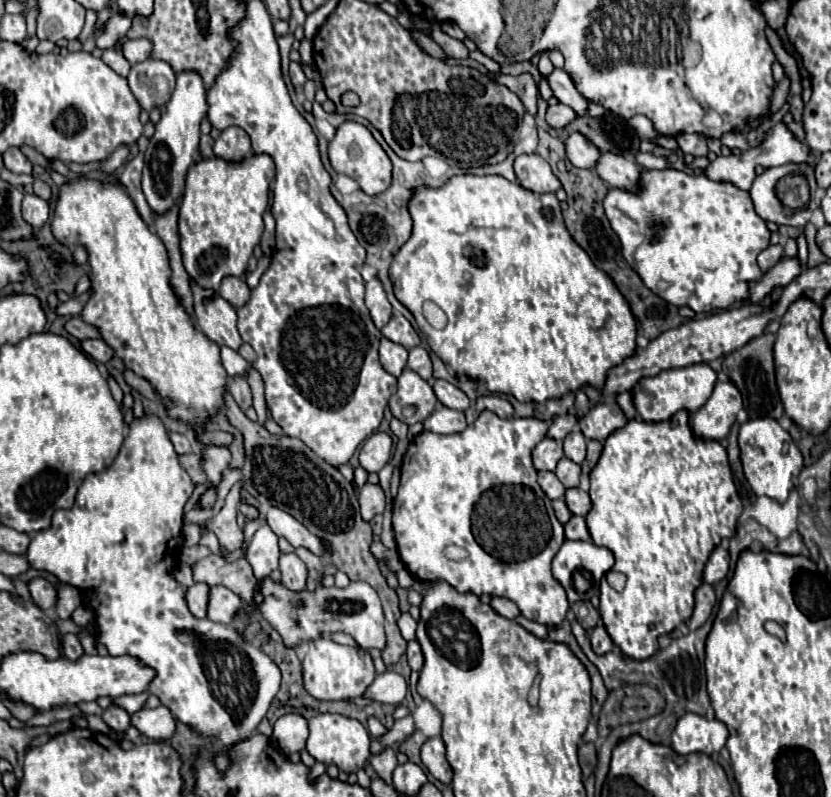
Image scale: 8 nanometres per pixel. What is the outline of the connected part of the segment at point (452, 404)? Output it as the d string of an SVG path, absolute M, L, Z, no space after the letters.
M435 379L433 383L433 391L437 395L437 399L449 407L449 409L457 409L457 411L465 411L469 407L469 399L467 395L457 389L455 385L451 385L449 381L443 381L443 379Z

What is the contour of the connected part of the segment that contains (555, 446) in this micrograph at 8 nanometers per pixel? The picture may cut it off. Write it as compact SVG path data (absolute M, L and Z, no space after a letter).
M545 437L541 443L537 443L537 447L533 449L533 465L537 471L547 469L553 471L557 461L563 459L563 447L561 443L557 443L555 439Z

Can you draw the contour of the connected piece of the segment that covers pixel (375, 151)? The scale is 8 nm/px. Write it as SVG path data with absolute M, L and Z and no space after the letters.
M345 121L341 127L337 127L337 133L329 143L329 161L337 173L355 179L367 195L379 195L391 185L391 161L387 153L373 139L371 131L355 121Z

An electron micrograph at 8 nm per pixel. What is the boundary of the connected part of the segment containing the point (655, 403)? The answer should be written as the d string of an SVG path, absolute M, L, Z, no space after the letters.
M707 363L689 365L689 367L681 367L681 369L667 369L655 377L647 377L647 379L639 381L633 387L633 403L643 421L659 423L659 421L671 419L681 409L695 413L711 397L715 383L717 383L717 373Z

